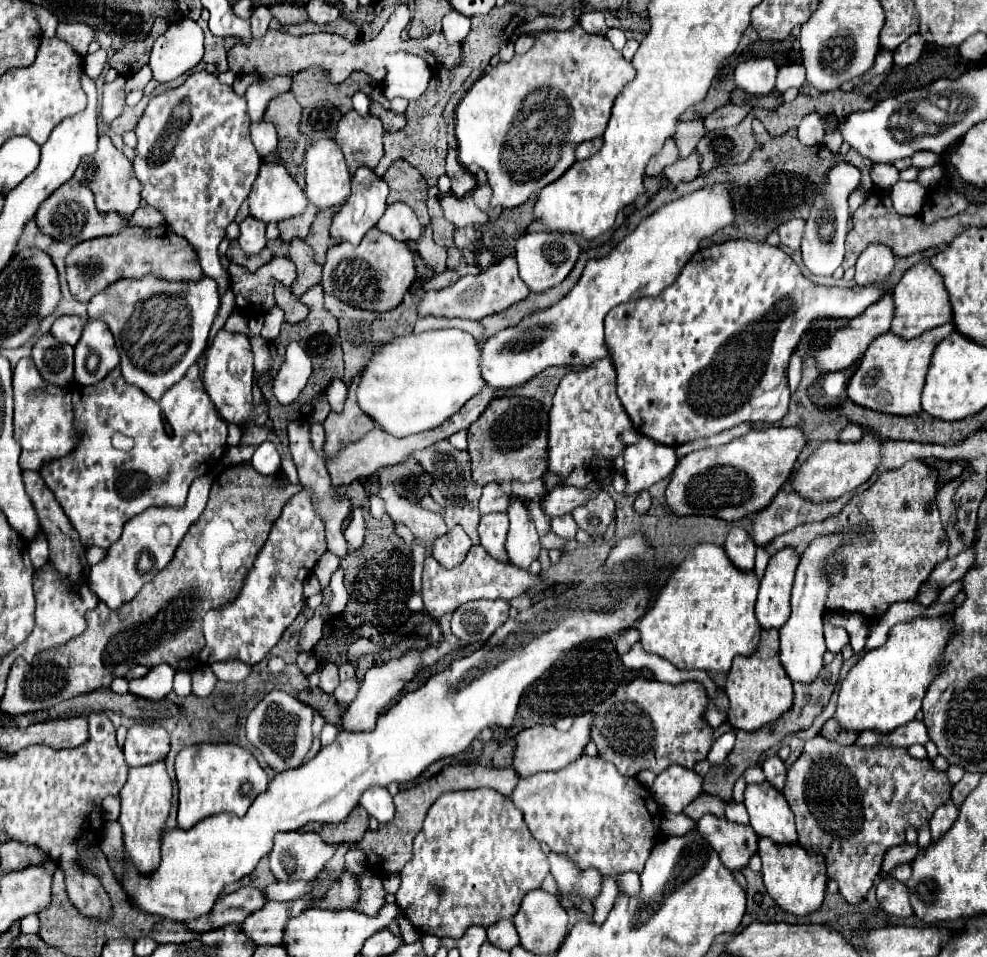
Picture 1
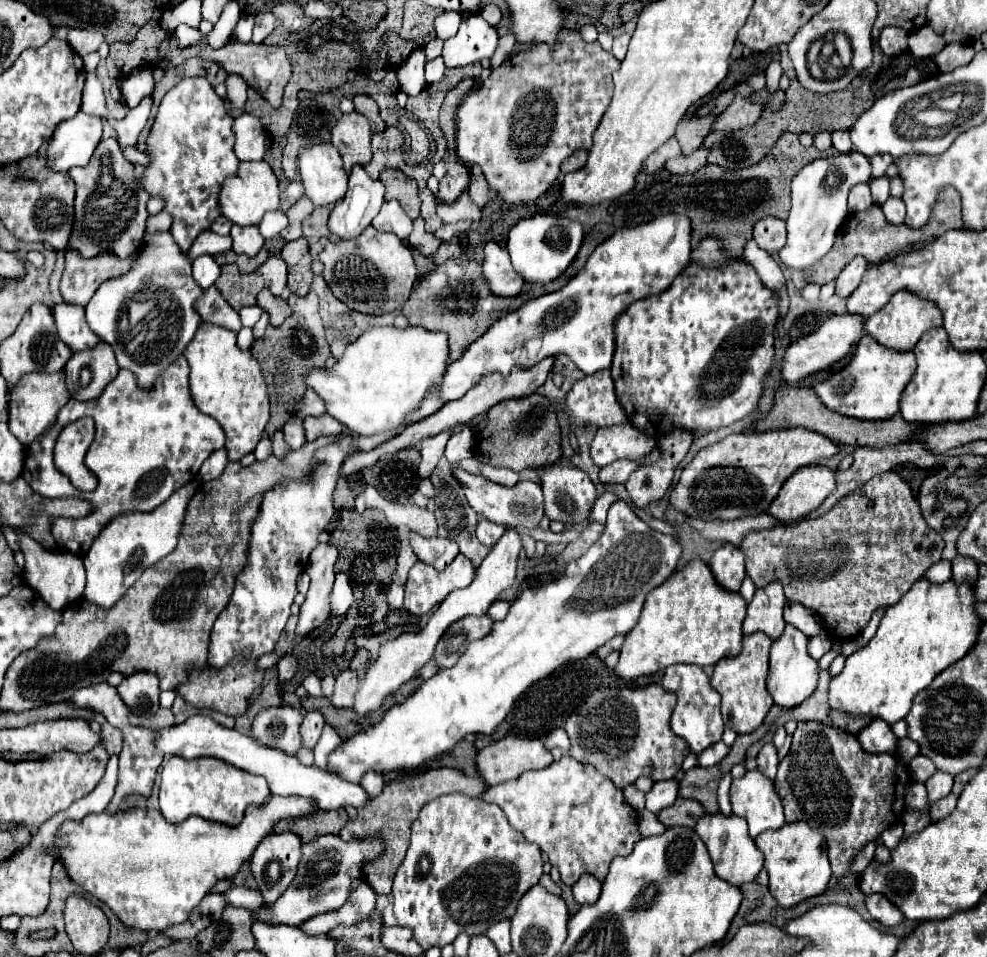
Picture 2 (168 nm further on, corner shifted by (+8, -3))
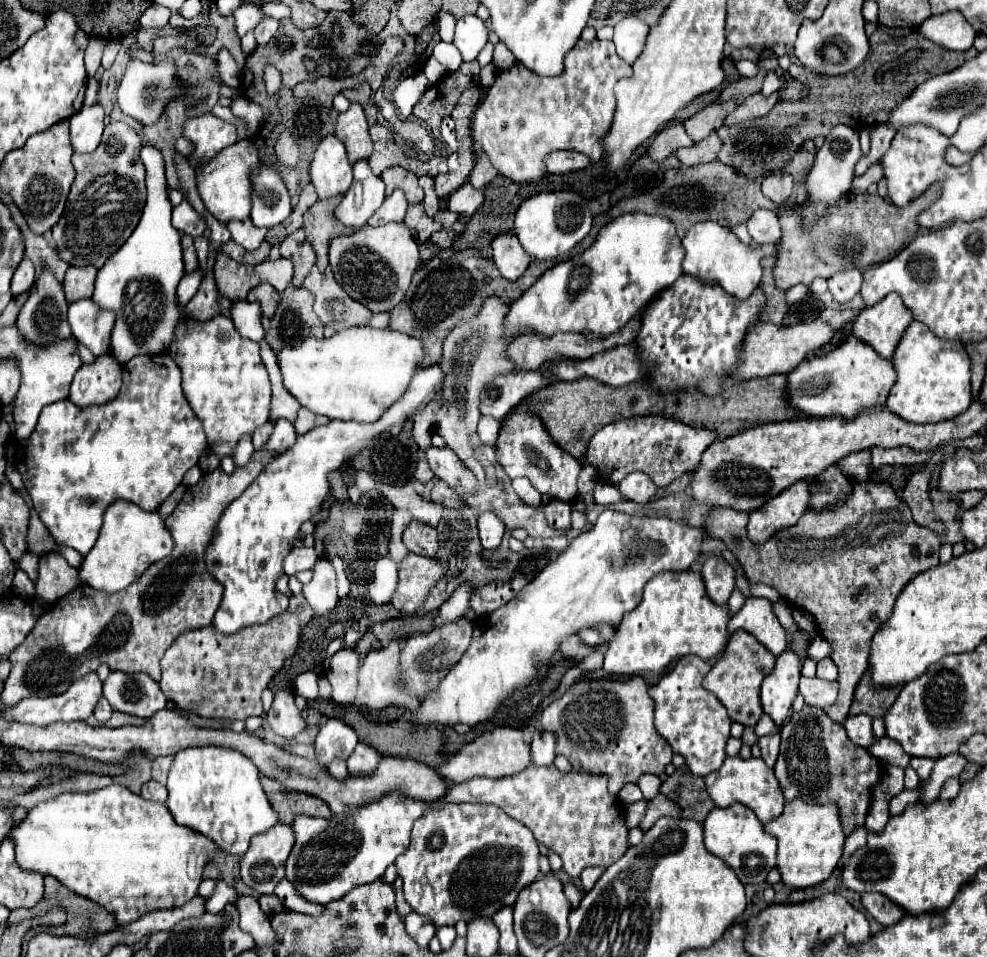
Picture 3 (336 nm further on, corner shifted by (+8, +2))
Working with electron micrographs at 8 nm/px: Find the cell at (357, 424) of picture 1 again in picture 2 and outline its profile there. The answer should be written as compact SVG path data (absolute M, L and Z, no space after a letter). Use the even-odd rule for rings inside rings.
M321 415L321 417L307 417L303 421L305 427L305 439L315 441L321 435L339 435L345 431L341 423L337 423L331 415Z

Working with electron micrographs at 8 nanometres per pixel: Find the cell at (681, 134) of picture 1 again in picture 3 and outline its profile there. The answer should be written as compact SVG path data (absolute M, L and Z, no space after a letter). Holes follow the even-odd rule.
M733 100L713 102L713 104L709 104L709 106L705 106L703 110L699 110L695 116L687 118L687 120L683 122L683 126L685 126L689 138L691 138L693 142L707 138L711 132L715 132L715 130L723 124L725 116L727 116L729 112L733 112L733 108L735 108L735 102L733 102Z

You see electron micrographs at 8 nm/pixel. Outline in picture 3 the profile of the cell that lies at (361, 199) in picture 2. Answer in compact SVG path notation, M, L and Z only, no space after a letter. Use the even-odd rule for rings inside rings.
M367 160L353 164L353 174L353 184L343 196L335 214L341 224L359 230L367 224L371 214L375 214L377 208L383 204L385 184L379 176L371 172Z

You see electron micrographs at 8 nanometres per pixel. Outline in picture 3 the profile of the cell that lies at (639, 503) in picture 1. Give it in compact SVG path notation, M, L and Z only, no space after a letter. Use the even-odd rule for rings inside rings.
M633 472L627 474L621 482L619 482L619 492L631 500L631 502L639 502L639 504L647 504L655 494L657 494L657 484L649 478L649 474L645 472Z

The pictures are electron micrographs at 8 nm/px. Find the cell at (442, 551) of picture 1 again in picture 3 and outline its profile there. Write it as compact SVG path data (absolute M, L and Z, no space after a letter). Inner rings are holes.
M409 522L409 526L403 532L405 546L421 556L435 556L439 550L437 530L433 526L427 526L423 522Z

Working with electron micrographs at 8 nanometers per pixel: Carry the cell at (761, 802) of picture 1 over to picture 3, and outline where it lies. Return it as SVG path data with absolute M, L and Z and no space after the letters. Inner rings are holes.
M739 756L727 758L719 770L705 776L705 782L707 782L709 796L713 798L713 802L719 808L727 808L733 802L741 802L755 812L755 816L761 824L767 824L783 814L785 800L783 800L779 782L777 782L773 770L767 768L761 758L749 758L749 760L741 760Z

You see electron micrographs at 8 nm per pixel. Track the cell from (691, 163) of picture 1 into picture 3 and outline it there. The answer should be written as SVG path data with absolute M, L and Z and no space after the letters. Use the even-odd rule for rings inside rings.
M709 134L705 140L695 142L689 148L677 150L677 158L681 166L697 166L703 162L713 162L721 148L721 138L717 134Z

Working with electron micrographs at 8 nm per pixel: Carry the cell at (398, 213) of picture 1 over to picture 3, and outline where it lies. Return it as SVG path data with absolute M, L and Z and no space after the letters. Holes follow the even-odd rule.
M393 190L391 196L385 198L383 206L369 218L371 226L383 226L389 222L403 222L407 214L407 200L403 190Z

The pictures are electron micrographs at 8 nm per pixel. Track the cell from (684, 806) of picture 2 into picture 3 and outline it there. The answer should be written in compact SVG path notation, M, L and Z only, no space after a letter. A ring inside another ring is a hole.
M657 794L653 800L649 800L647 814L641 822L641 828L649 830L661 816L681 818L681 810L677 810L677 806L673 806L673 802L669 802L669 798L665 798L665 794Z

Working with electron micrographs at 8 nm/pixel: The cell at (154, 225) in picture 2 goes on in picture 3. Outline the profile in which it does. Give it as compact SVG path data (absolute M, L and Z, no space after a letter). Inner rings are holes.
M183 200L179 206L173 208L173 226L179 232L191 234L195 238L195 236L201 236L205 232L207 222L187 200Z

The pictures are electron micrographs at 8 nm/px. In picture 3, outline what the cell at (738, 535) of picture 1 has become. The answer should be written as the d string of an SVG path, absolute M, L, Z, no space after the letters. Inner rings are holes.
M709 556L701 574L709 598L715 604L725 604L735 590L735 568L723 556Z

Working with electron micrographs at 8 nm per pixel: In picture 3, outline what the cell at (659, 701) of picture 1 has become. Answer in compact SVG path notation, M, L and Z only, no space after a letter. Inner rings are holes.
M631 678L627 682L619 680L591 680L573 684L559 700L551 702L541 714L543 730L553 730L557 734L557 754L567 756L575 770L589 770L593 774L609 776L609 792L617 794L627 782L637 782L645 772L663 774L665 766L671 764L673 748L665 738L661 738L653 726L653 698L649 698L649 688L643 678Z

